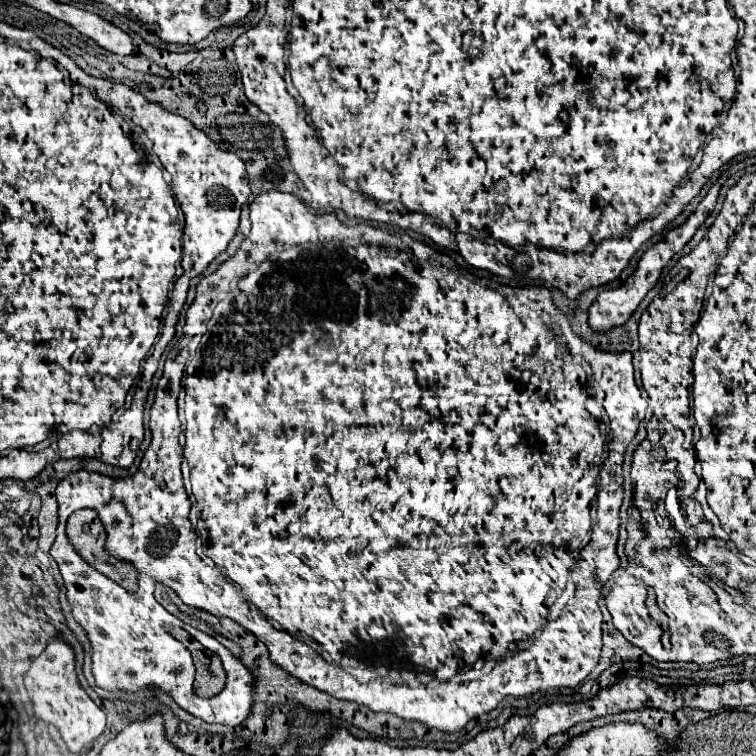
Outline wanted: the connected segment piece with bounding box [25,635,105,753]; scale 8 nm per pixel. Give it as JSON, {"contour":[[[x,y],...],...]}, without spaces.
{"contour":[[[61,635],[51,637],[47,649],[31,663],[31,669],[25,673],[25,687],[33,701],[35,715],[47,723],[53,723],[57,729],[61,727],[61,737],[73,753],[81,751],[87,743],[103,733],[105,715],[79,685],[75,671],[75,651]]]}

